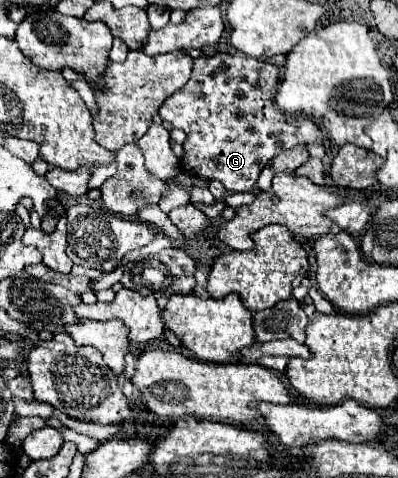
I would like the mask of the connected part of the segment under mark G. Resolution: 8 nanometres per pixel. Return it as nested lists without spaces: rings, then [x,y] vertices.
[[[217,53],[215,57],[197,57],[193,61],[191,79],[169,97],[161,109],[161,119],[169,121],[173,127],[185,131],[187,139],[183,143],[183,157],[179,169],[191,177],[203,177],[207,181],[219,179],[229,193],[247,193],[255,189],[261,169],[285,149],[295,145],[309,145],[323,139],[323,131],[305,115],[289,115],[275,107],[275,87],[279,81],[279,69],[271,63],[259,61],[255,57],[239,53]]]

